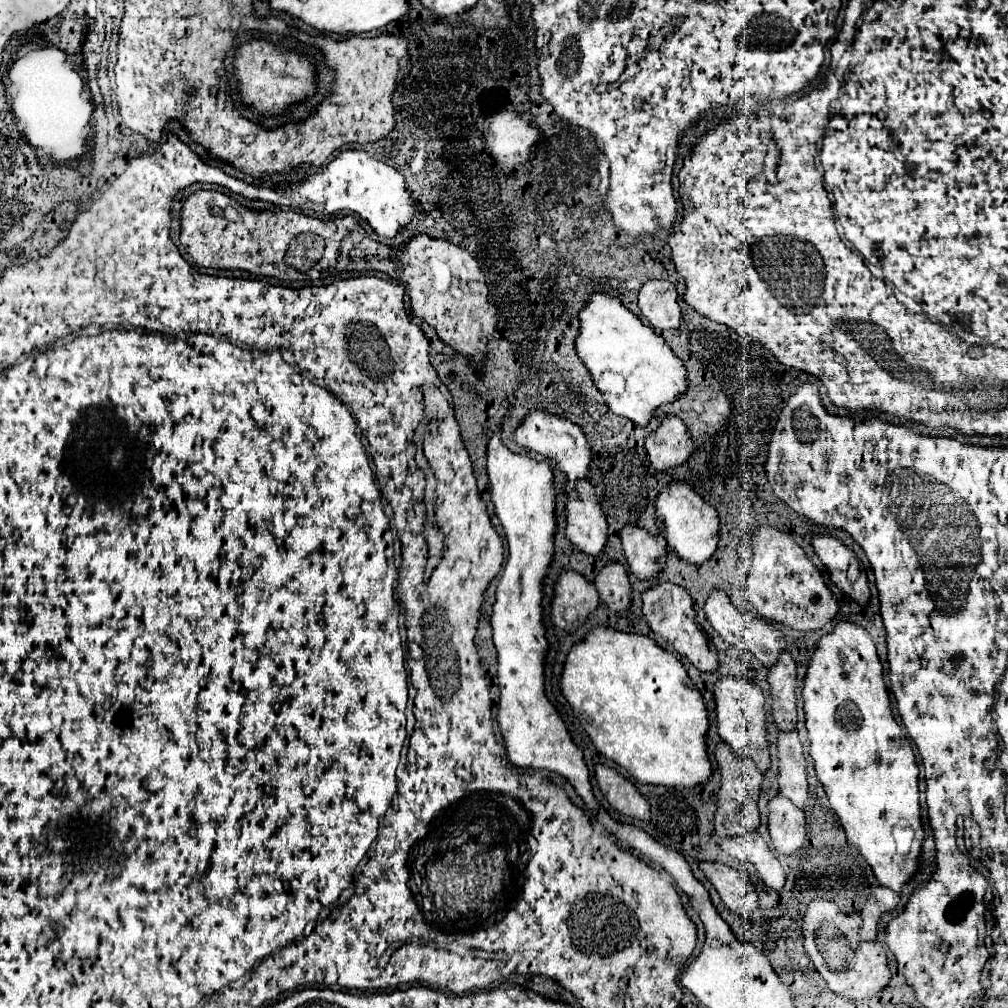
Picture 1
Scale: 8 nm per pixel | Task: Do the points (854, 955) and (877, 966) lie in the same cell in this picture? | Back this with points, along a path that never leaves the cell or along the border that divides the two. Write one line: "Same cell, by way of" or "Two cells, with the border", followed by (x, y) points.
Same cell, by way of (865, 964)

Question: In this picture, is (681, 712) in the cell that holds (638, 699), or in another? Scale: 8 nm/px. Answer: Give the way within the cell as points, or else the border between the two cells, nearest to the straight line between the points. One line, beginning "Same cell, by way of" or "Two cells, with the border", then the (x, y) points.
Same cell, by way of (652, 701)

